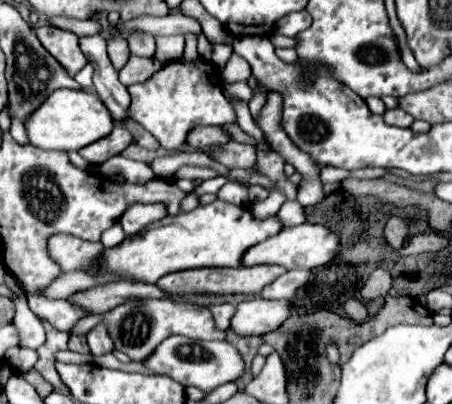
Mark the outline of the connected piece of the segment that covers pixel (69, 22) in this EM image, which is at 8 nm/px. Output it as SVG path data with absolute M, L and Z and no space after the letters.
M56 17L56 19L50 19L52 25L58 25L58 27L64 27L68 31L74 31L78 33L80 37L92 37L92 35L100 35L102 31L102 25L98 21L92 21L92 19L84 19L84 21L76 21L76 19L68 19L68 17Z

